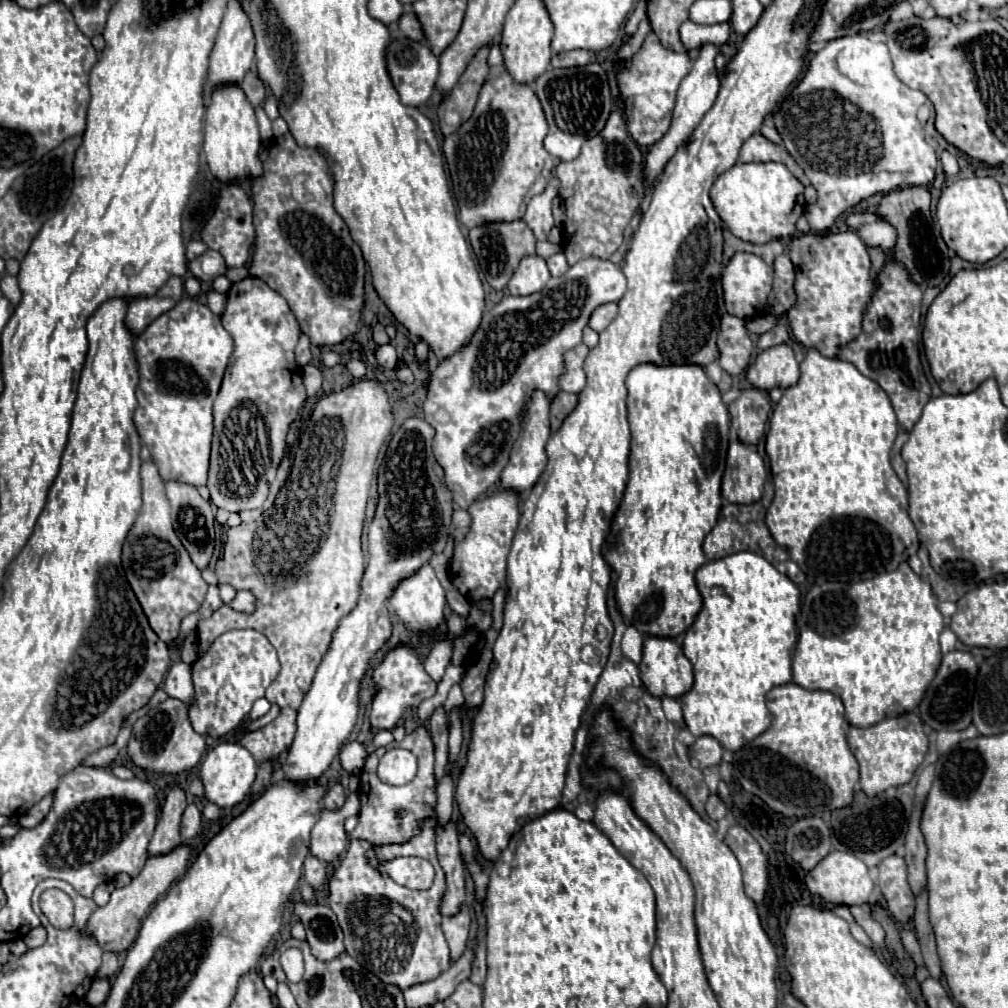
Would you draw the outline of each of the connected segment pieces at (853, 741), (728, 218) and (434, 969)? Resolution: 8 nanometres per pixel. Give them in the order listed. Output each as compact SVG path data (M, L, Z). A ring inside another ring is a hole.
M915 713L889 717L871 727L851 727L847 733L847 743L859 763L859 785L867 797L875 797L883 793L887 787L899 787L909 783L915 769L923 763L929 745L923 733L921 719Z
M741 163L725 171L711 189L711 201L725 227L749 243L789 239L797 233L795 223L805 211L803 185L783 163Z
M425 821L423 831L405 845L387 845L387 847L379 847L379 851L377 851L377 859L381 863L393 861L397 857L407 857L407 855L423 857L423 859L431 861L431 865L435 867L435 879L433 879L433 885L425 891L413 891L409 887L403 887L403 885L395 883L391 877L383 875L373 865L369 865L369 859L365 857L365 851L369 847L371 845L367 841L353 839L347 849L347 855L343 857L341 865L335 869L335 873L329 881L329 907L337 915L339 925L343 929L345 951L359 965L363 965L365 969L375 973L383 983L391 983L401 989L407 989L411 985L431 981L431 979L439 977L445 969L449 969L449 947L447 947L447 941L441 931L441 913L439 913L439 899L445 891L445 875L443 875L443 869L435 855L435 823Z

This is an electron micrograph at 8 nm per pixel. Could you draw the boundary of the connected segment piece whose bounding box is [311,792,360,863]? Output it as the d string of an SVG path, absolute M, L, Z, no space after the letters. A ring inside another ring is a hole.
M358 792L350 793L343 809L339 811L323 811L321 819L315 823L311 831L311 855L333 863L337 861L347 849L347 835L345 835L344 822L347 817L357 815L360 811Z

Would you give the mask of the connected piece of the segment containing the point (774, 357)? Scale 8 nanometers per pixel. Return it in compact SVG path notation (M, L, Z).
M775 345L765 349L747 369L747 381L761 391L769 391L773 387L787 389L795 385L797 379L799 363L795 361L793 349L789 345Z

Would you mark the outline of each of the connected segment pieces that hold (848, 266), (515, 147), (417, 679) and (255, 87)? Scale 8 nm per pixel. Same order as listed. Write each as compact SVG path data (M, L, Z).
M853 231L825 237L803 233L789 241L789 257L795 263L797 303L787 313L795 339L817 349L823 357L837 357L839 345L847 345L861 333L861 319L873 293L871 259L865 243Z
M507 71L483 85L471 119L467 119L455 133L445 137L443 143L453 195L459 205L459 221L467 229L473 229L473 225L485 225L485 221L517 221L523 217L523 203L545 189L555 167L551 155L543 147L545 135L547 121L541 103L529 85L515 83Z
M399 647L389 651L383 663L375 667L373 681L379 687L379 693L373 699L373 709L369 717L373 729L393 729L405 709L419 705L427 697L433 697L437 691L437 683L425 673L423 663L417 657L417 649L411 649L411 647Z
M251 69L251 71L245 75L245 79L241 81L241 87L243 87L243 91L247 93L247 99L249 99L255 107L263 103L267 91L265 91L263 81L257 77L257 71L255 71L255 69Z

